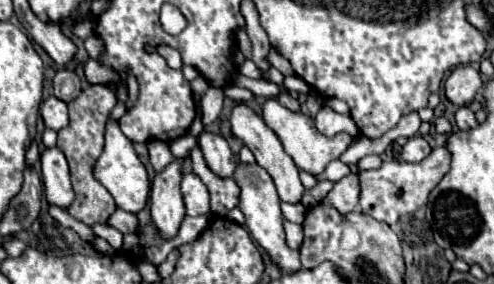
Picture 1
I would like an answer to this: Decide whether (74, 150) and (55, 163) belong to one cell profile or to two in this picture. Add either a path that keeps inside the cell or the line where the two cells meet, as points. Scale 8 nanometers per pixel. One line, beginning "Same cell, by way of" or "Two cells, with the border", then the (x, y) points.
Two cells, with the border (56, 147), (63, 152), (67, 159), (72, 187), (76, 194), (75, 201), (67, 210)

